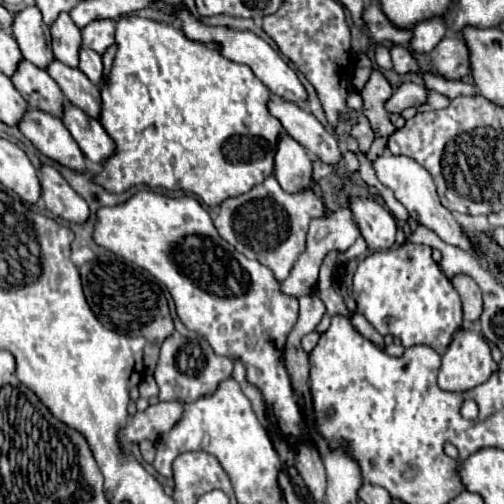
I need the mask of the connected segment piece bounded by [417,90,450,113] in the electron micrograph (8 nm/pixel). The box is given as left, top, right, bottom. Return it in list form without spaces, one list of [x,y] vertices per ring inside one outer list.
[[[429,90],[428,93],[428,100],[422,104],[422,106],[419,106],[417,108],[418,113],[420,112],[426,112],[428,110],[438,110],[442,108],[446,108],[449,105],[450,101],[445,97],[442,96],[441,94]]]

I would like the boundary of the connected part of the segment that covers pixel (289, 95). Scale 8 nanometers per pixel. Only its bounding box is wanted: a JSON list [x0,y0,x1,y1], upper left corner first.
[178,8,308,106]

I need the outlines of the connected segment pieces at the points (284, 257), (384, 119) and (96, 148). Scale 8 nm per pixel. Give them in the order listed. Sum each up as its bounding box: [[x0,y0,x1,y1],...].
[[214,176,326,282],[360,70,396,138],[62,104,116,166]]

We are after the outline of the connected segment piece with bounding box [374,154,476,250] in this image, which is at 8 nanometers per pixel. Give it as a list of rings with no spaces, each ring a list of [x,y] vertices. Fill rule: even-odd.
[[[382,154],[376,162],[374,162],[374,170],[376,170],[376,176],[378,180],[392,190],[394,198],[410,212],[412,218],[416,218],[418,222],[422,222],[426,228],[434,230],[446,244],[452,244],[452,246],[458,246],[462,250],[474,250],[474,242],[470,242],[470,238],[464,236],[464,230],[462,226],[454,220],[452,212],[446,210],[442,204],[440,204],[440,198],[436,194],[436,186],[434,186],[434,180],[430,178],[428,170],[424,170],[422,166],[418,166],[412,158],[406,158],[406,156],[386,156]]]

